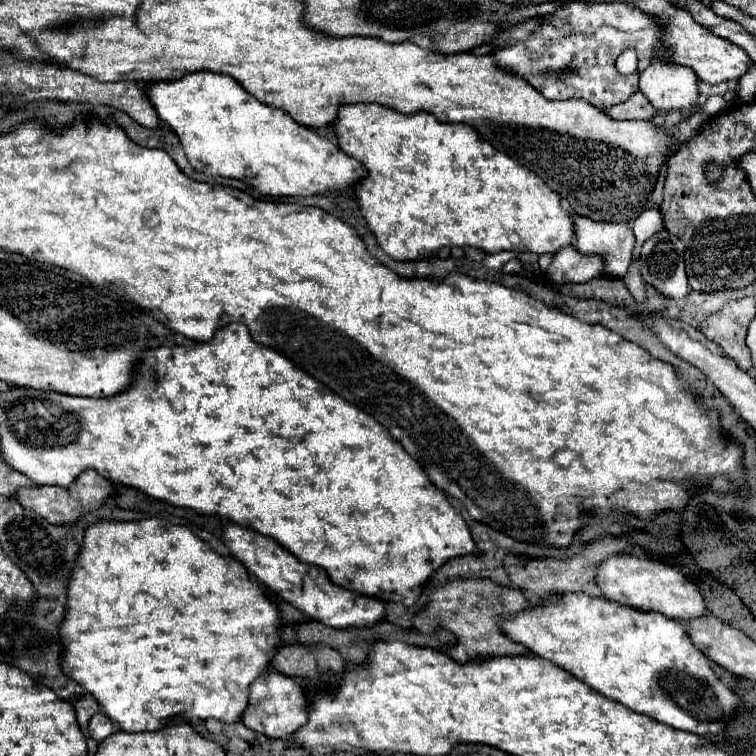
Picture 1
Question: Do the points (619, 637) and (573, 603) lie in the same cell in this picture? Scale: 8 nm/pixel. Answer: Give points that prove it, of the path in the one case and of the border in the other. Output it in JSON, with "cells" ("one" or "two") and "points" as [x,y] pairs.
{"cells":"one","points":[[620,632]]}

